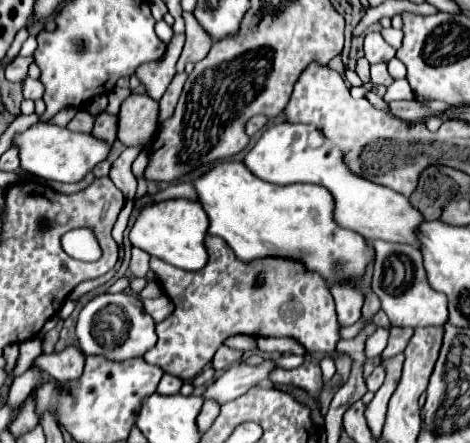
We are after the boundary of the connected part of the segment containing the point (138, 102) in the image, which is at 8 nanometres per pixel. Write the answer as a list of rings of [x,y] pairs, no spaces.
[[[131,92],[131,96],[121,104],[119,110],[117,138],[125,146],[145,148],[157,130],[157,122],[159,122],[157,106],[159,102],[147,98],[147,94]]]

